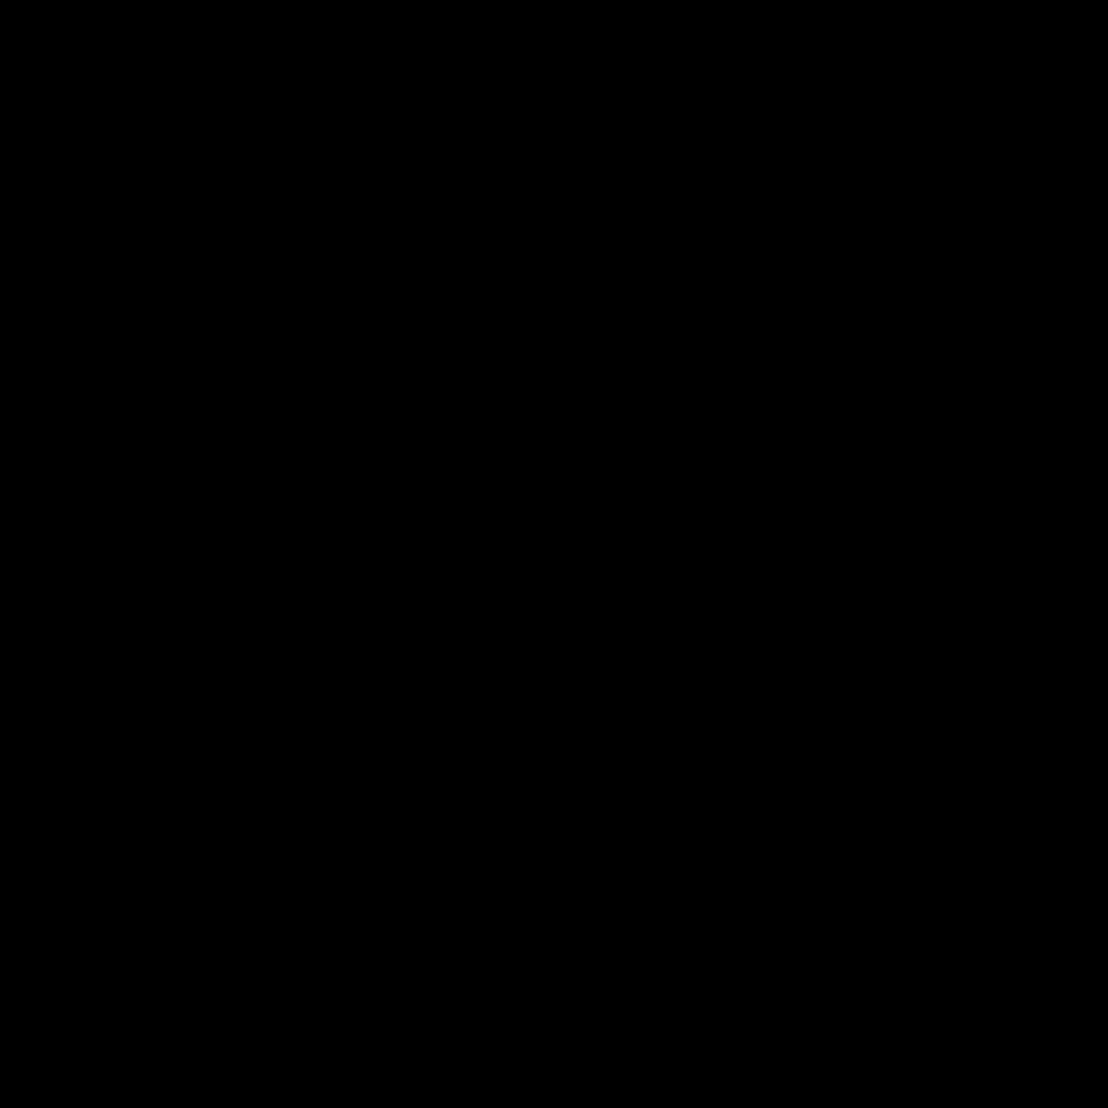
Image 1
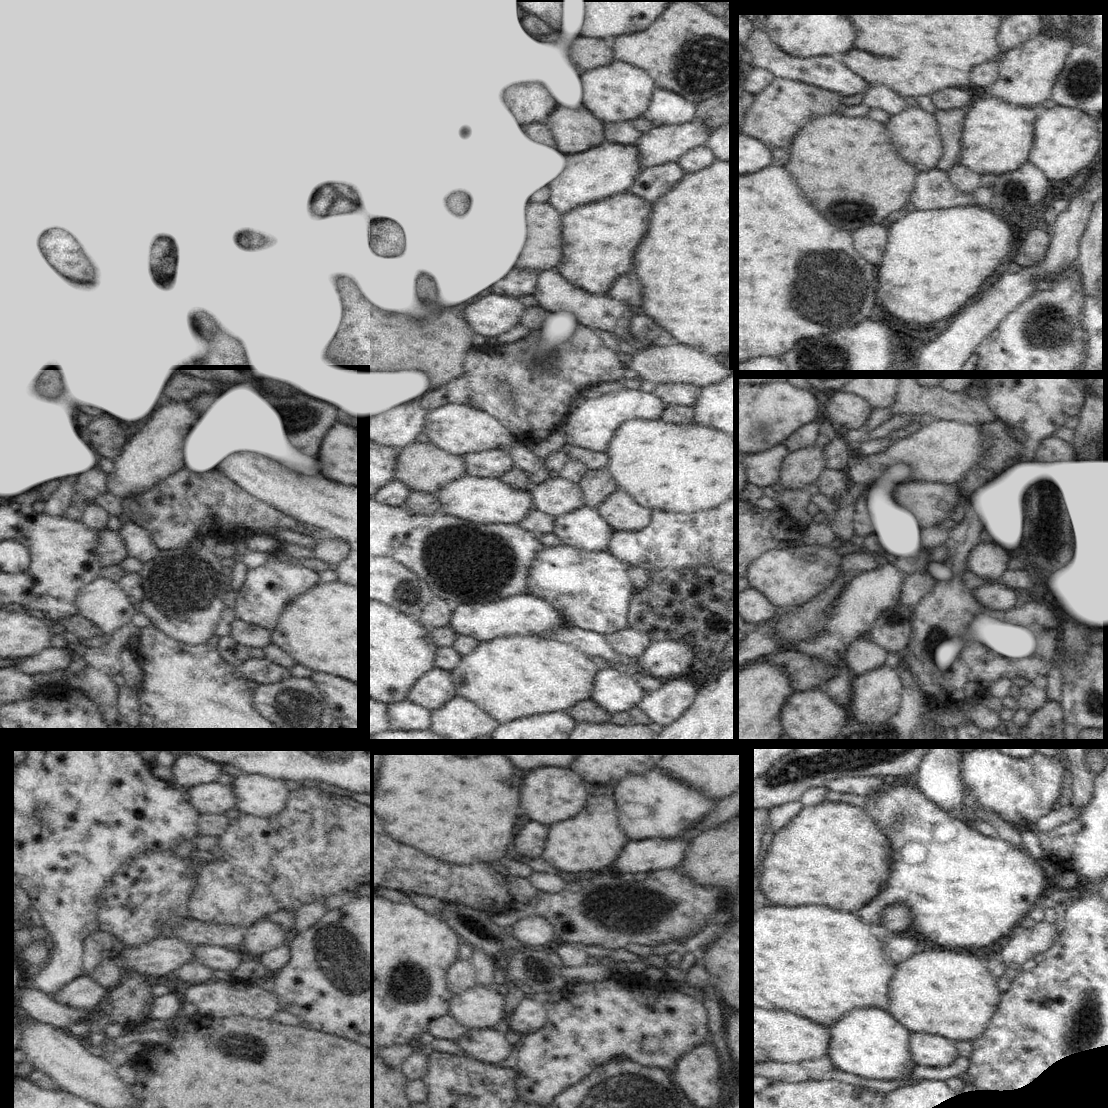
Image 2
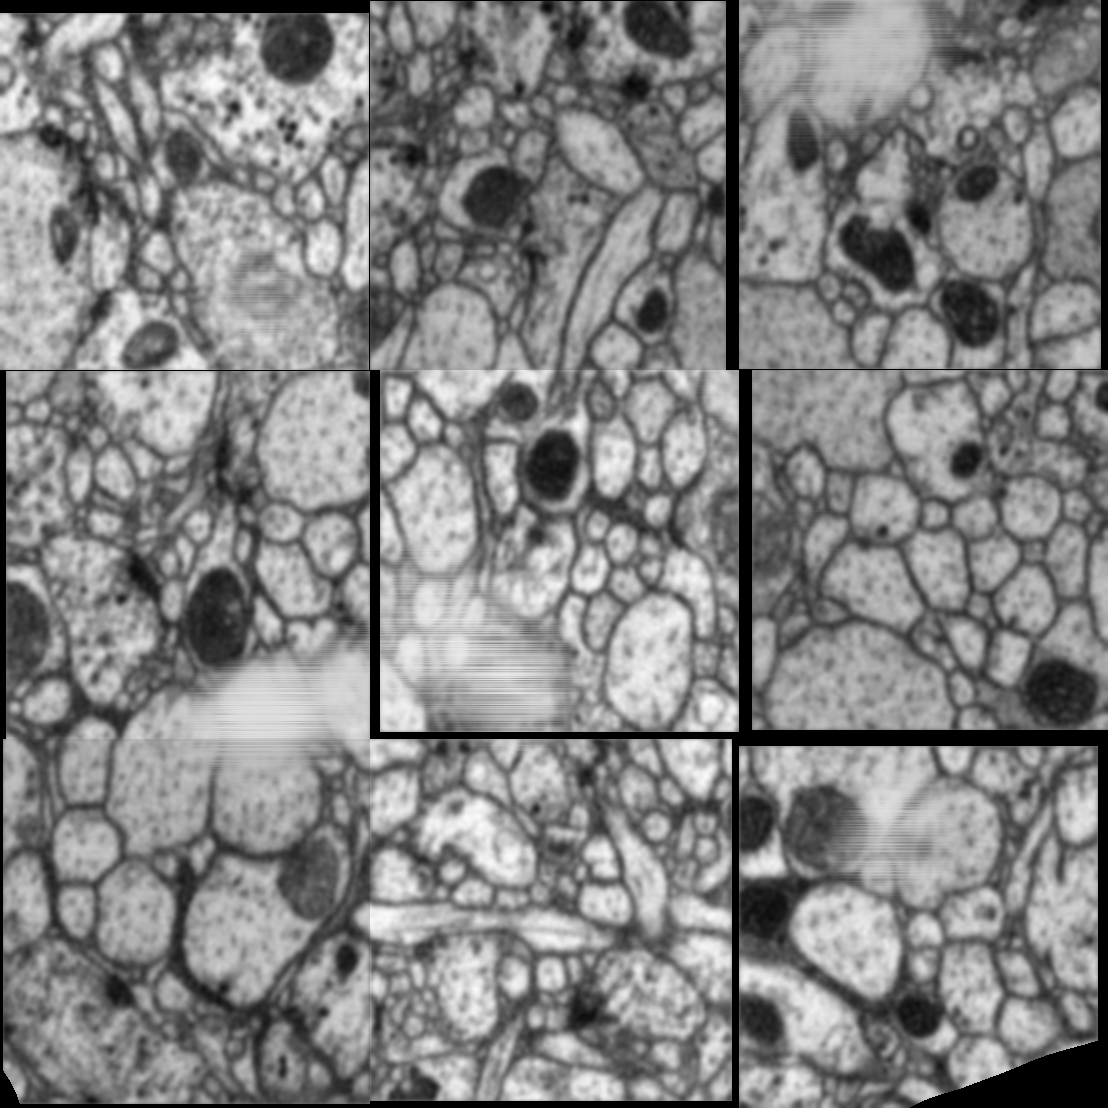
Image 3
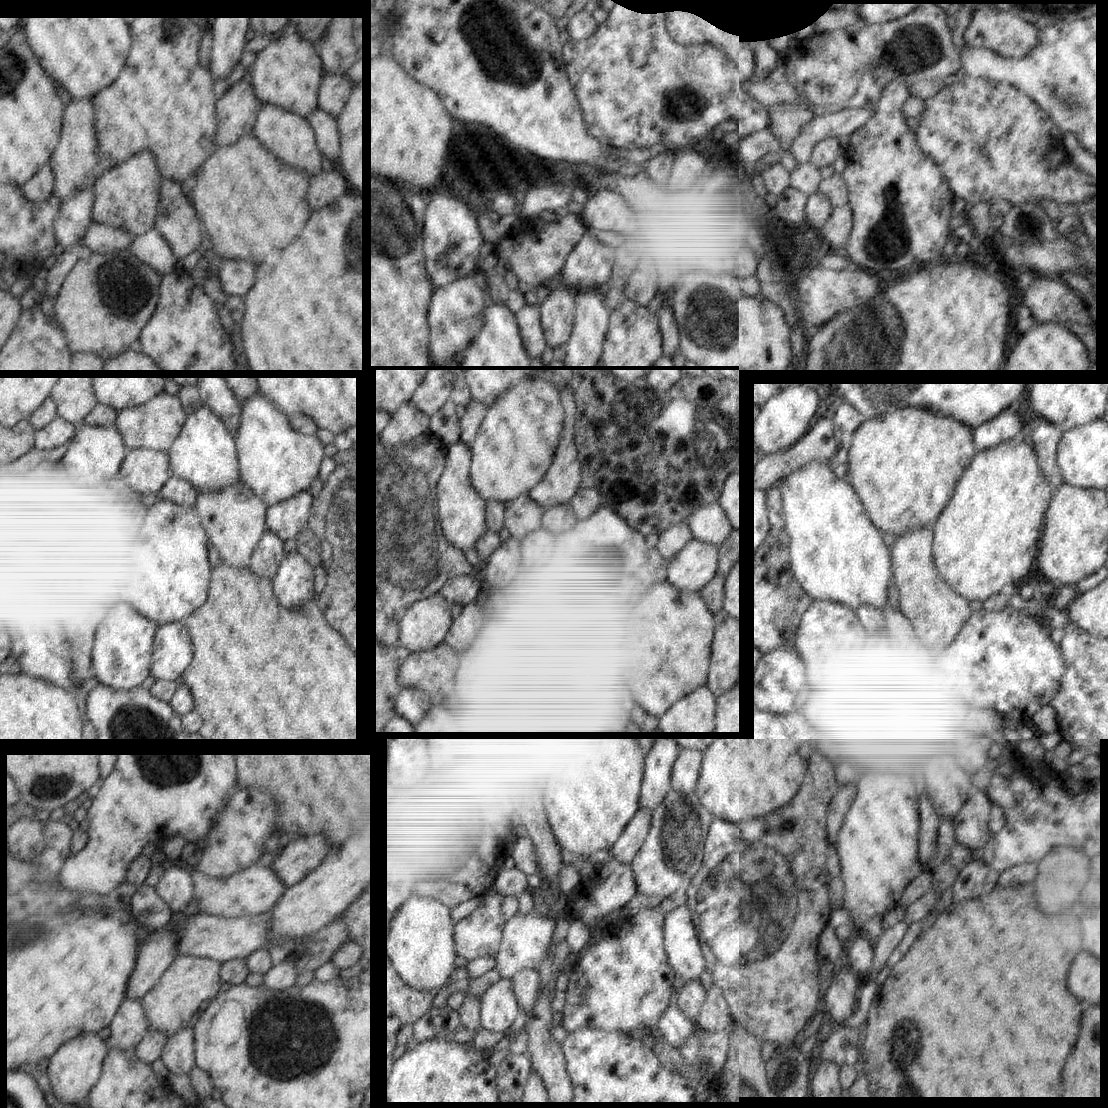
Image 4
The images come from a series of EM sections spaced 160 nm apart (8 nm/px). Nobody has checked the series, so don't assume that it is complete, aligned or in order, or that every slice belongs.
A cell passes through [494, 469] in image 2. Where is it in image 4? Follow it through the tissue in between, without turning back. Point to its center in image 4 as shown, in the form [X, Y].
[463, 632]

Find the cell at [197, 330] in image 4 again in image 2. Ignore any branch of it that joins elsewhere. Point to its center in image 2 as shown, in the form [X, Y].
[667, 108]

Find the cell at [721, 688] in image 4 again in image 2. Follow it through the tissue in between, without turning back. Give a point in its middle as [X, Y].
[549, 732]

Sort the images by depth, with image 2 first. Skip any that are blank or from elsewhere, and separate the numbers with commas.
2, 3, 4

